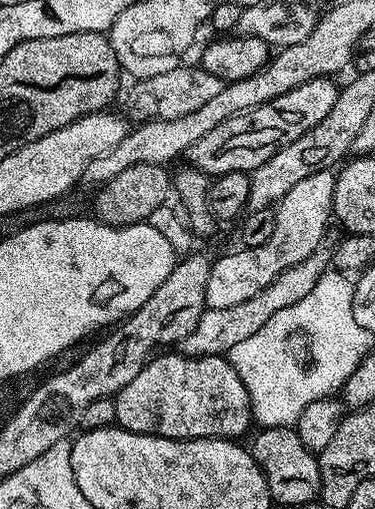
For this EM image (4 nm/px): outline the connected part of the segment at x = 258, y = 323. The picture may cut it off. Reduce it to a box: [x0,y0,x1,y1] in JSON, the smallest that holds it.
[177,251,329,357]

